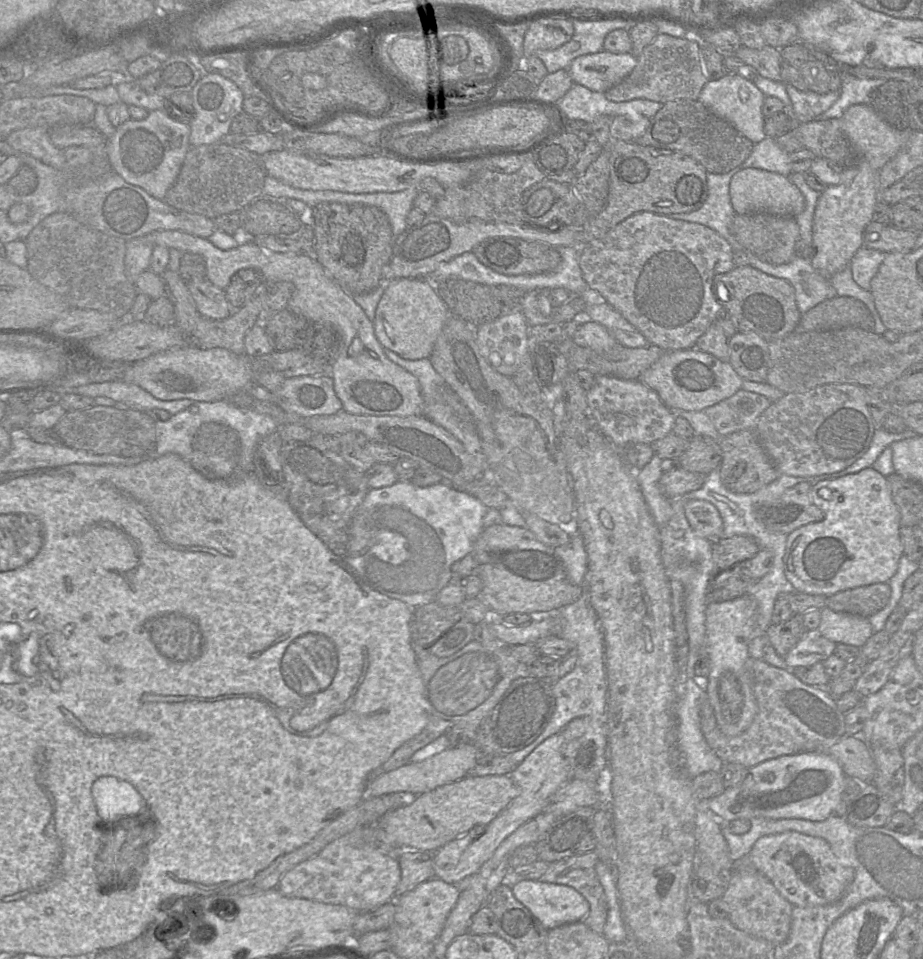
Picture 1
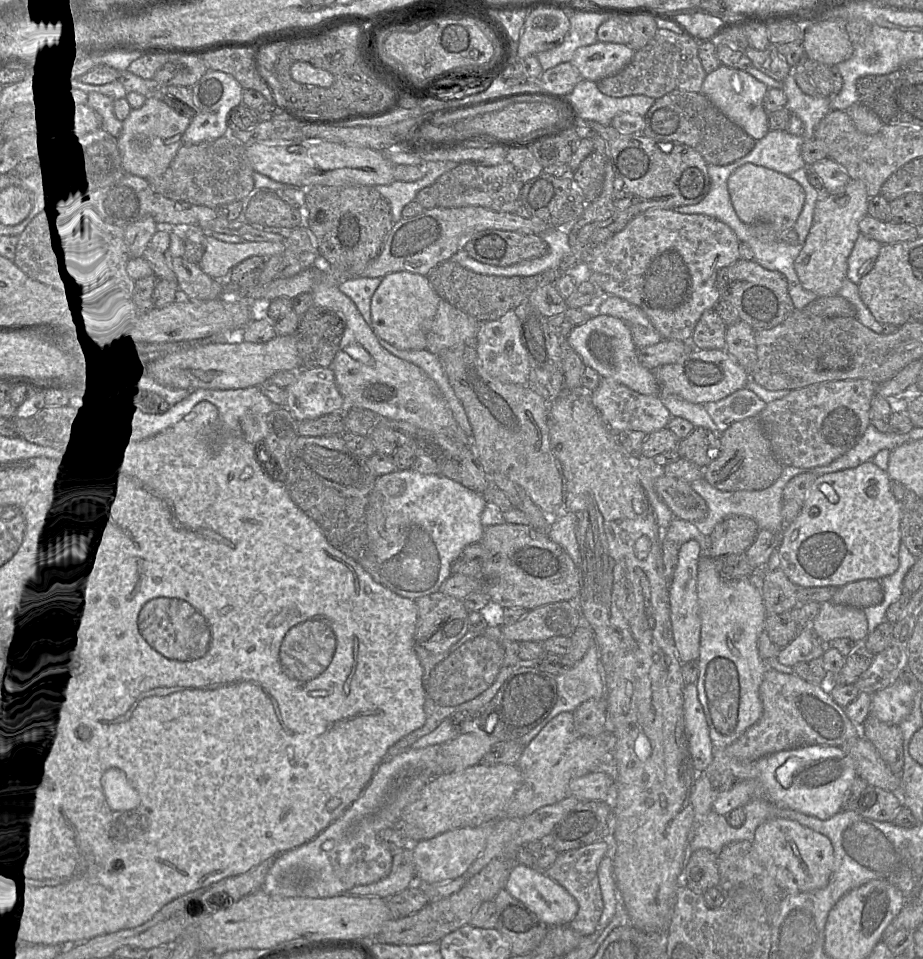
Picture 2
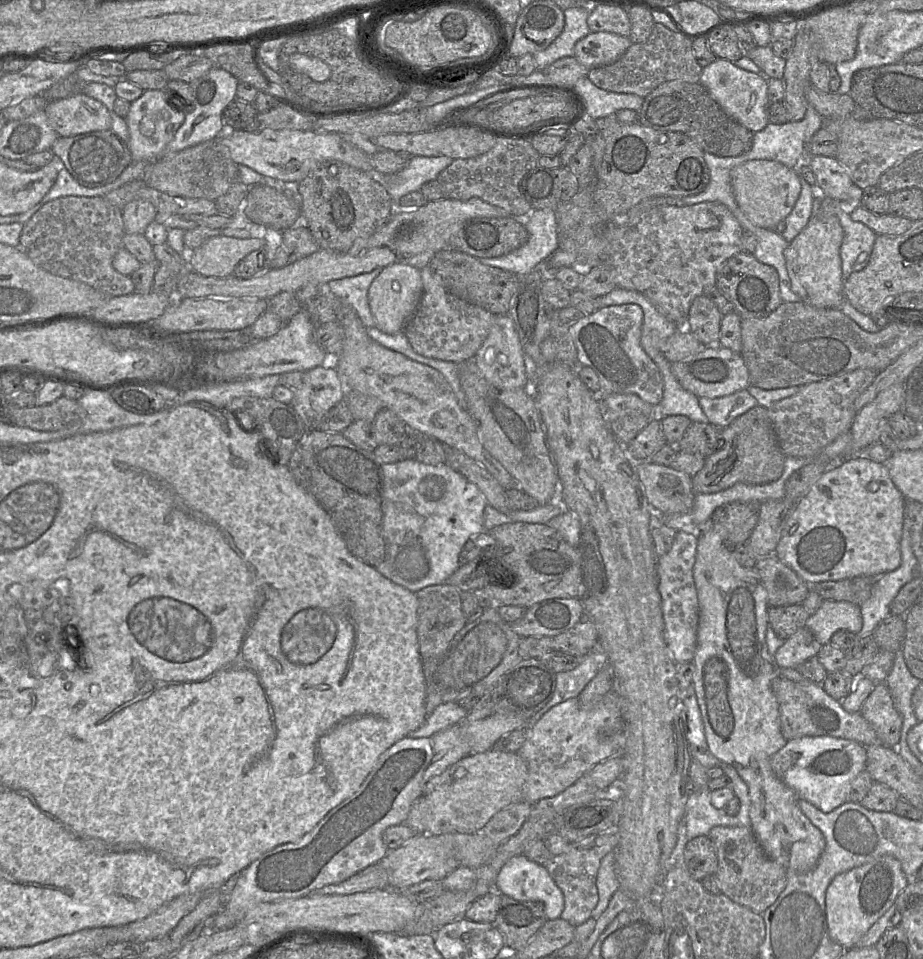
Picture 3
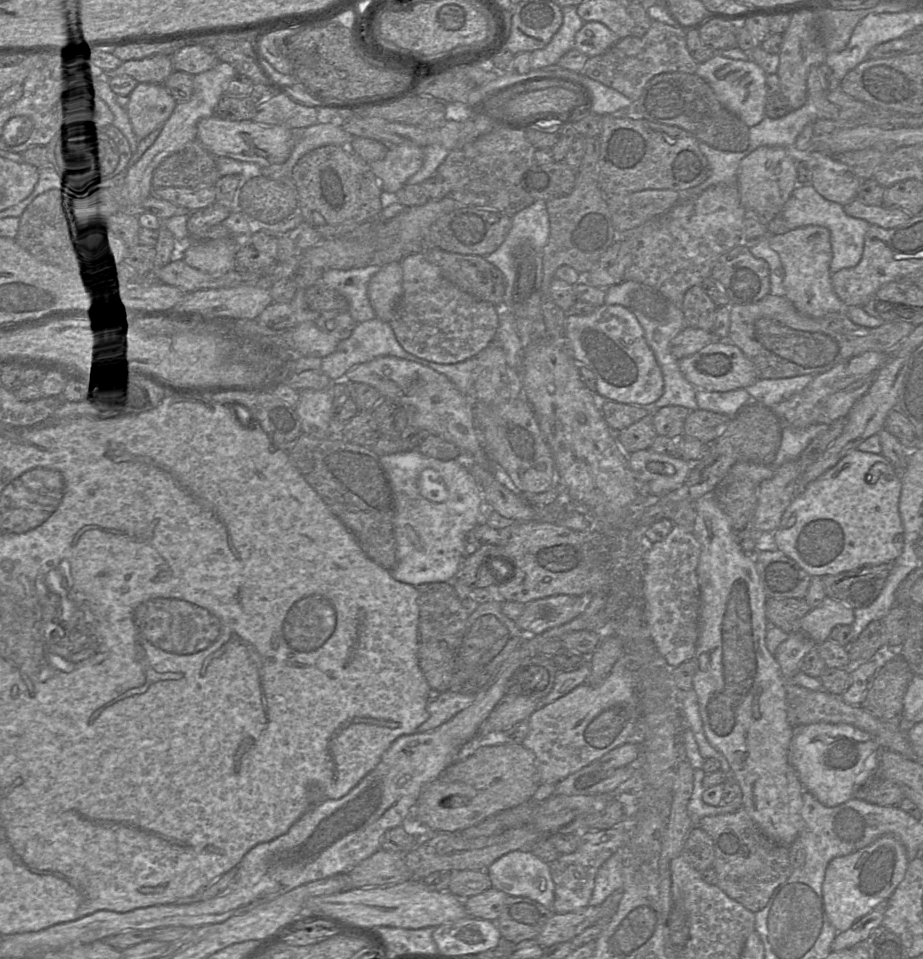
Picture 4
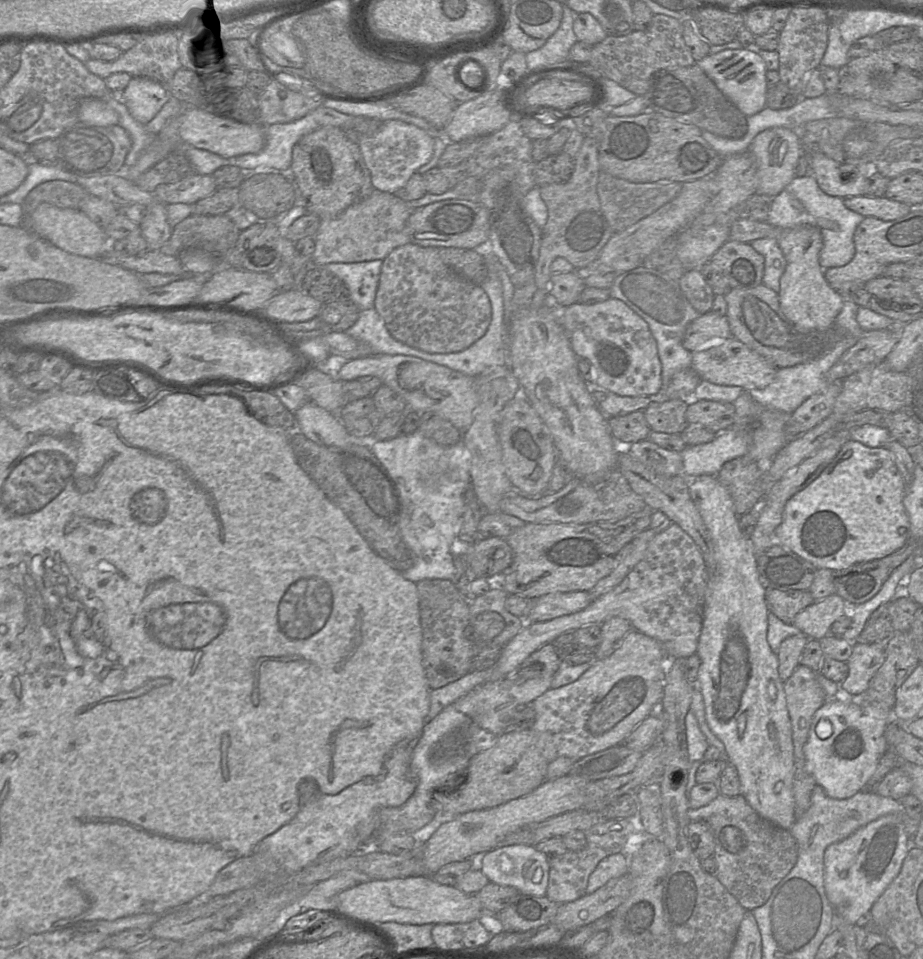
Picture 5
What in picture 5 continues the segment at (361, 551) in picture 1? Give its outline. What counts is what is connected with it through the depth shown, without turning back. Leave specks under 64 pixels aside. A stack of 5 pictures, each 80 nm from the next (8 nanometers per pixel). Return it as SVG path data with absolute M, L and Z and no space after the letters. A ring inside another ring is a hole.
M421 432L407 435L401 433L389 440L379 441L374 438L370 450L384 467L399 496L400 533L414 558L412 566L401 572L401 575L415 583L424 579L451 581L456 573L452 545L460 534L462 518L466 510L466 493L471 488L471 453L464 443L464 434L463 438L456 444L442 446Z

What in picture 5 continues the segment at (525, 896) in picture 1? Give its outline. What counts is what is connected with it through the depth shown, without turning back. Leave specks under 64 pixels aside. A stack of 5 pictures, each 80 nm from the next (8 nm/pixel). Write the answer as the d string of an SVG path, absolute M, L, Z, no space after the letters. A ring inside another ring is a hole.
M516 844L493 848L478 857L478 866L490 882L514 887L520 894L546 896L549 859L534 846Z

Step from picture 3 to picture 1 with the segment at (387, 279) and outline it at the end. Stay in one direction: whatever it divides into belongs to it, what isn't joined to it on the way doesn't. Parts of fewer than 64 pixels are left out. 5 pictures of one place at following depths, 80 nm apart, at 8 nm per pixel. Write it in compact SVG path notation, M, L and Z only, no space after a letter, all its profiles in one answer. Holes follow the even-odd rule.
M394 278L385 282L372 322L382 347L404 359L419 360L429 358L449 317L450 311L428 281L422 278Z

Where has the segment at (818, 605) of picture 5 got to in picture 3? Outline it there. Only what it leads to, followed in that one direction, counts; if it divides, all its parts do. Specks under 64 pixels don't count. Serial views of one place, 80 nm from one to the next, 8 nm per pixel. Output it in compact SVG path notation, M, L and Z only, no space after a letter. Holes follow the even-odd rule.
M823 599L820 608L806 620L805 627L822 644L831 642L832 635L838 630L848 630L857 634L863 627L859 606L848 601Z

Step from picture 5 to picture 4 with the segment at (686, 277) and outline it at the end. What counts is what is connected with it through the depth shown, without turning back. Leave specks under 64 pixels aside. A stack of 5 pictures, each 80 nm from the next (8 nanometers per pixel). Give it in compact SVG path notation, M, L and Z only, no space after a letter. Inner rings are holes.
M701 285L690 287L682 301L682 311L686 326L712 331L715 323L717 305Z

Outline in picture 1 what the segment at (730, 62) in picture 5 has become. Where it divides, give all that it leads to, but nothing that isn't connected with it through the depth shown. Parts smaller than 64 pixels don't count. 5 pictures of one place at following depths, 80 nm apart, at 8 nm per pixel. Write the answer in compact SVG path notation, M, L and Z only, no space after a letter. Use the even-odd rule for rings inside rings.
M727 73L718 80L709 80L703 87L698 100L754 144L767 137L764 131L765 117L762 111L765 95L753 81L737 74Z

